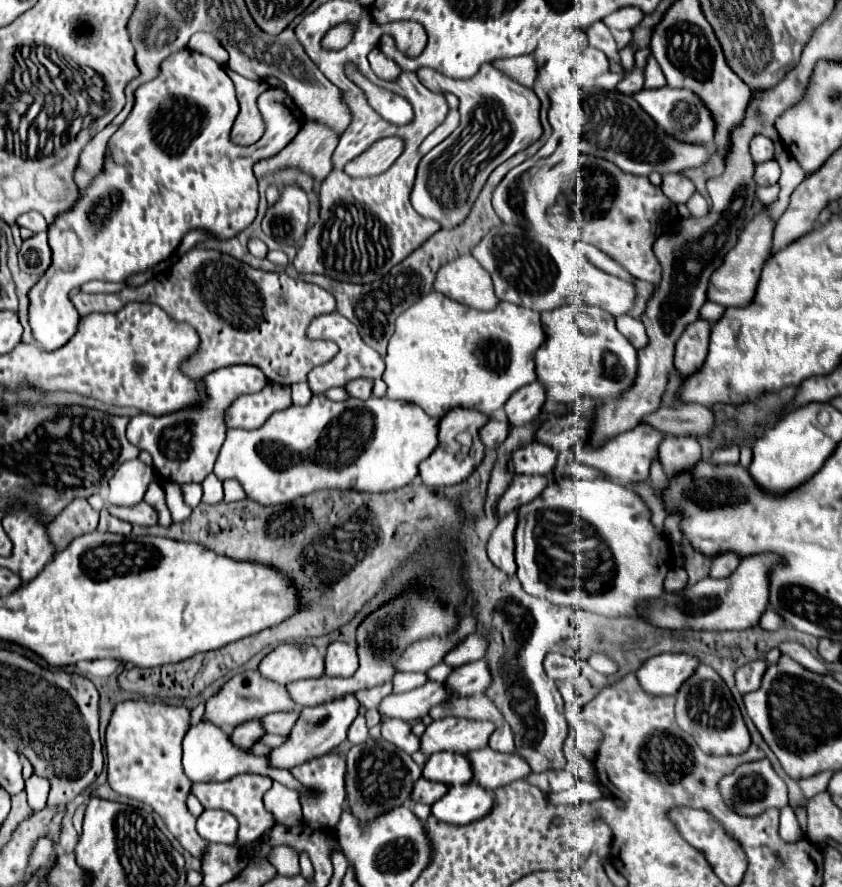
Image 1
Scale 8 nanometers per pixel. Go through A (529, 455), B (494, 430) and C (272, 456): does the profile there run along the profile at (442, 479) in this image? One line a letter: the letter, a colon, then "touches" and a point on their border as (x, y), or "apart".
A: apart
B: touches (479, 436)
C: touches (433, 448)

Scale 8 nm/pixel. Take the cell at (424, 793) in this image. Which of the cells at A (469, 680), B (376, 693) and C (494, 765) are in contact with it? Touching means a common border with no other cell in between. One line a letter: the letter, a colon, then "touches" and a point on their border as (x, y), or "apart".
A: apart
B: apart
C: apart

